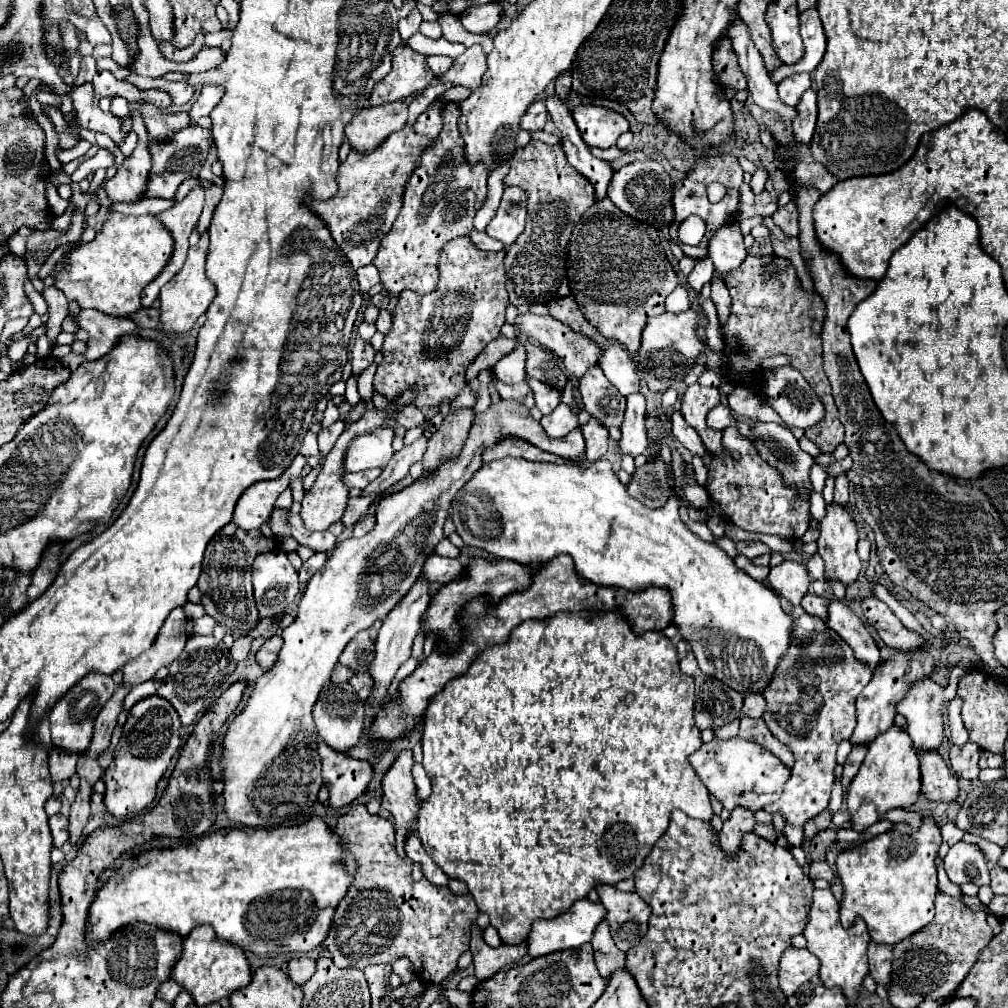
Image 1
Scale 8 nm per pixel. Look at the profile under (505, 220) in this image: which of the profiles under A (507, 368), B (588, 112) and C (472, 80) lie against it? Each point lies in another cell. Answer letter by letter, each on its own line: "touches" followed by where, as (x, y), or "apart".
A: apart
B: apart
C: apart

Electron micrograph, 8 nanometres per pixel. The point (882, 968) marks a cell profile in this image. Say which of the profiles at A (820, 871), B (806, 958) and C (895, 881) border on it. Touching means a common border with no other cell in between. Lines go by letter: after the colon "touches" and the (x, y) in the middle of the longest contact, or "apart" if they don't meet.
A: apart
B: apart
C: touches (882, 943)

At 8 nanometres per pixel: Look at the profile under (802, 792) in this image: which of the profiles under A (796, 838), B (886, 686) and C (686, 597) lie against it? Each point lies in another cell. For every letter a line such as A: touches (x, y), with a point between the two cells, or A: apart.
A: touches (793, 826)
B: touches (855, 705)
C: touches (792, 627)

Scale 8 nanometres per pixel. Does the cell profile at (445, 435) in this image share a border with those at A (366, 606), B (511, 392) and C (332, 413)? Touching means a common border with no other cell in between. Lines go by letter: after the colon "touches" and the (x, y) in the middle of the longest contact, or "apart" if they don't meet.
A: touches (455, 456)
B: apart
C: apart

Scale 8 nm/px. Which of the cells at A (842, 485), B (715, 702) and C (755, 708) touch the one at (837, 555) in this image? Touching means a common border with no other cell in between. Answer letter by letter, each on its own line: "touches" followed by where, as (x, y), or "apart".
A: touches (840, 503)
B: apart
C: apart

